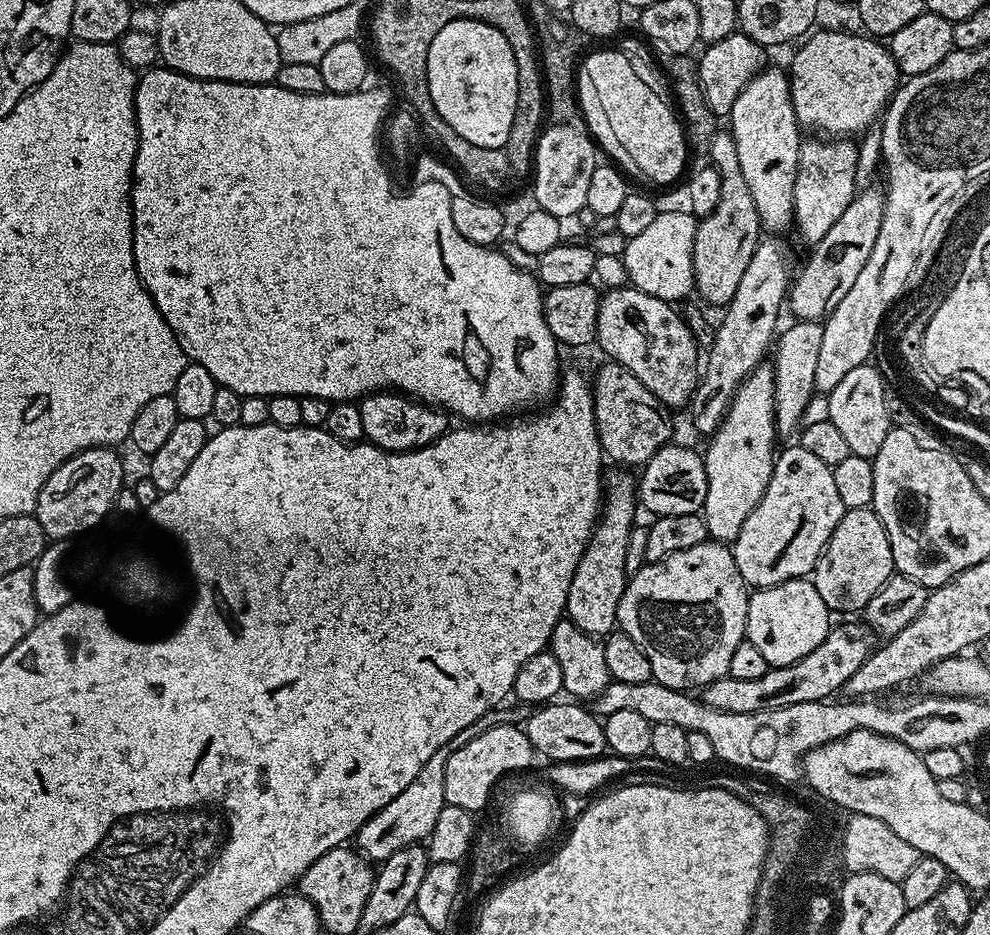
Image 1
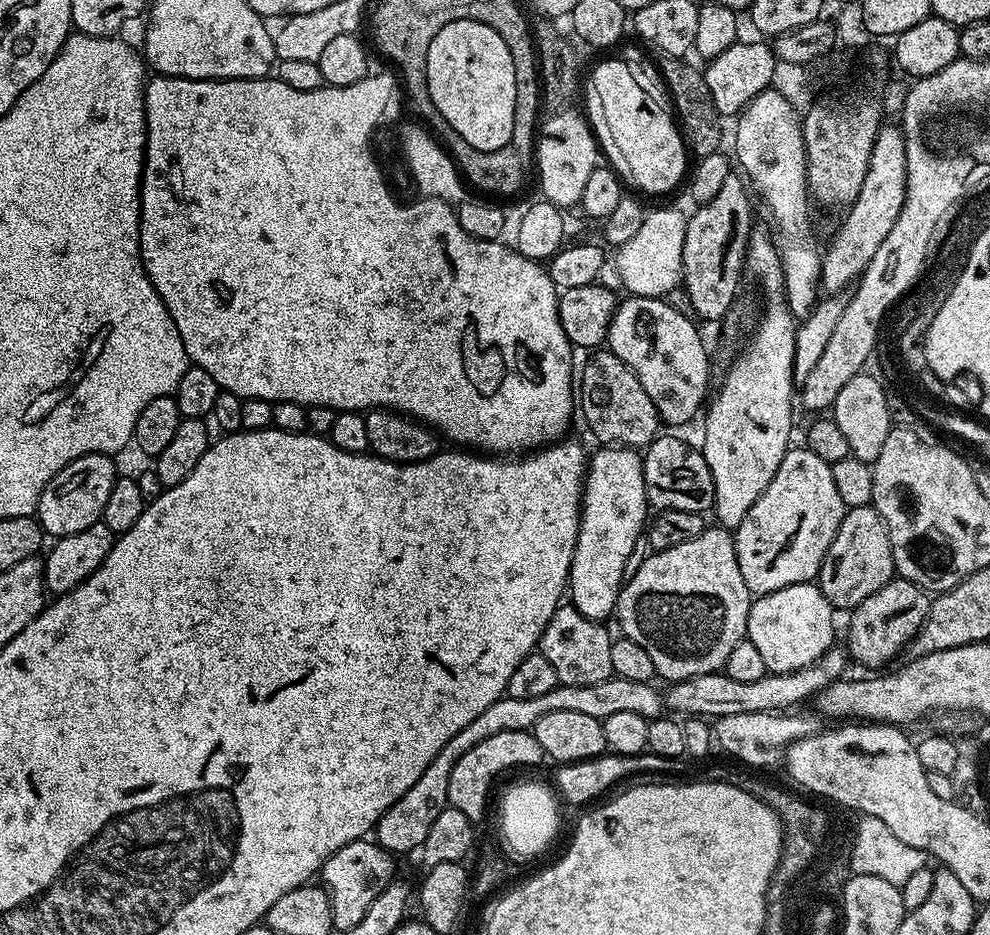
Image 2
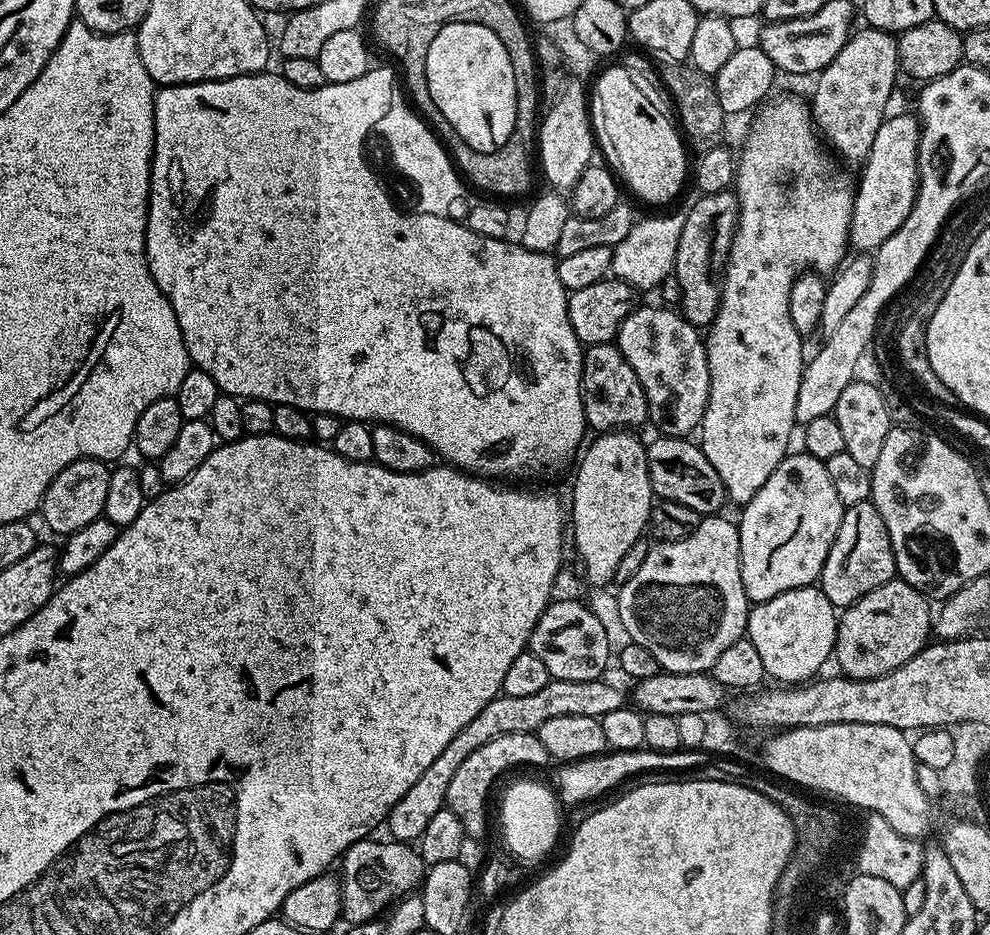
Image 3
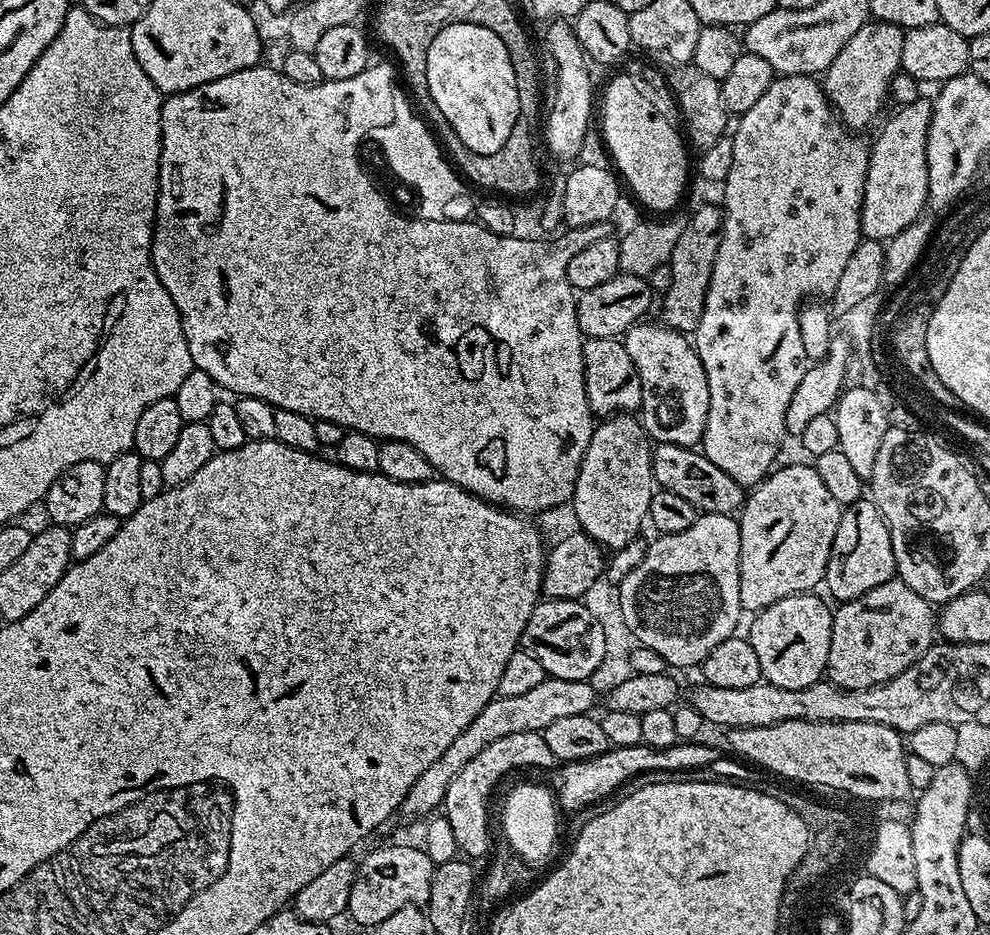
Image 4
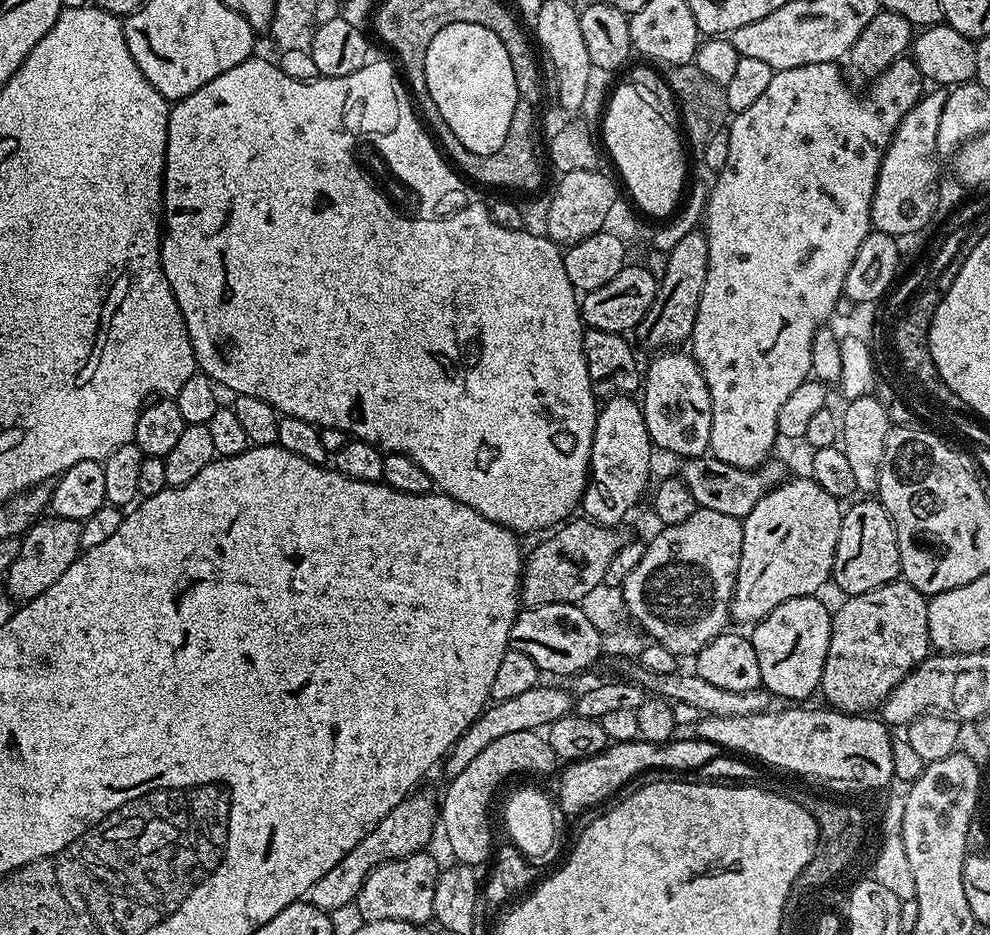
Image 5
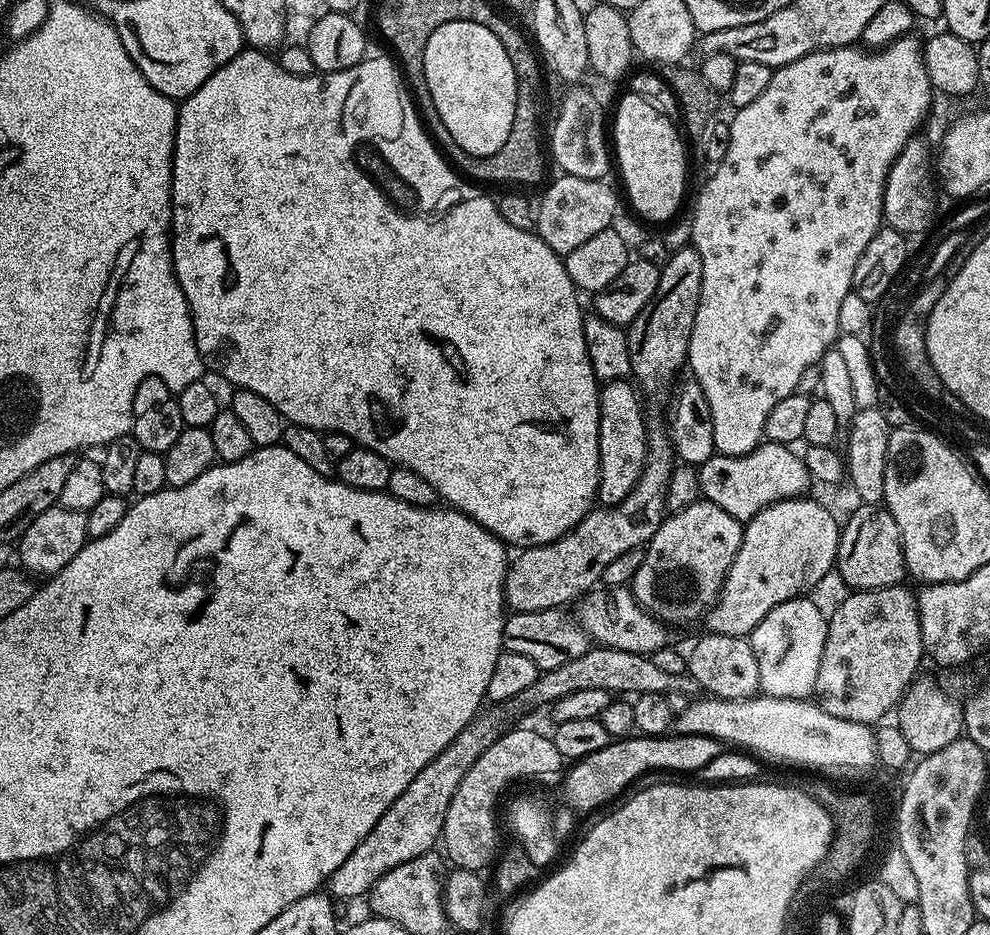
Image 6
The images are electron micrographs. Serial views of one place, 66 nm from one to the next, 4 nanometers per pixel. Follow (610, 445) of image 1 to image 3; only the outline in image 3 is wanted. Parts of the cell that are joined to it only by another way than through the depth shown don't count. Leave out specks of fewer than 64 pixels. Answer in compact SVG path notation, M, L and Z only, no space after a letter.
M615 343L589 344L584 348L582 398L584 418L593 433L636 430L640 423L648 420L648 403L642 382L638 382L638 374L634 374L630 362L626 362Z

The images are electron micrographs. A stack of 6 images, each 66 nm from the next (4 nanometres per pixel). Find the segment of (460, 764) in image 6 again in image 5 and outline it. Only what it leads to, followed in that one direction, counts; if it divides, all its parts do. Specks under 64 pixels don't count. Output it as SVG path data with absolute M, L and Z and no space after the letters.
M417 790L398 802L398 806L394 806L394 810L390 810L390 814L386 814L386 818L382 818L382 822L378 822L378 826L374 826L374 830L370 830L370 834L366 834L366 838L362 838L362 842L358 842L358 846L354 846L354 850L350 850L342 862L338 862L338 866L333 866L327 874L318 878L318 882L314 882L310 893L311 904L329 914L336 914L339 908L347 904L349 907L362 890L366 878L377 866L425 851L435 832L437 835L437 801L432 801L423 790Z

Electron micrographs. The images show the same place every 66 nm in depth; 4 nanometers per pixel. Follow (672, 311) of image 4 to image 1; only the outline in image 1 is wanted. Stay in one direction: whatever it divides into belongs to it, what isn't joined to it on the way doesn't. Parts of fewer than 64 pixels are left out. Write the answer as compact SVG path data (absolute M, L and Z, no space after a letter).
M717 130L706 156L712 159L709 160L711 167L716 168L722 178L722 198L718 198L718 206L697 223L691 240L694 292L705 305L726 306L734 298L734 290L738 290L746 266L750 266L750 258L762 239L762 229L754 198L750 198L750 186L746 186L742 165L738 163L738 146L734 146L731 131Z

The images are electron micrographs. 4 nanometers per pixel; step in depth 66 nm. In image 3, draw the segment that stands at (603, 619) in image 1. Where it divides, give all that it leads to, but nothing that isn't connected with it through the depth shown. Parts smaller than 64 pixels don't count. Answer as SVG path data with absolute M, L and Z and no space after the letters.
M632 430L601 432L595 437L596 441L592 445L589 443L583 449L579 457L580 465L578 465L579 460L575 465L577 468L576 481L572 484L570 540L571 543L572 540L576 543L576 552L580 555L581 562L584 563L585 578L596 588L602 587L603 584L613 583L618 564L625 557L626 552L634 546L634 542L638 542L645 535L648 528L654 493L647 464L647 447L645 441L640 441L636 435L637 433Z

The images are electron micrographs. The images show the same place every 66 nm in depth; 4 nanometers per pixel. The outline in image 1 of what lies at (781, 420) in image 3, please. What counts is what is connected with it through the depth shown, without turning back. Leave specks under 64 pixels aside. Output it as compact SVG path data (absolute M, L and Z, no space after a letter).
M765 362L740 383L722 422L707 441L708 449L702 452L708 487L702 515L711 539L734 542L738 538L742 522L766 494L778 455L776 439L774 370Z

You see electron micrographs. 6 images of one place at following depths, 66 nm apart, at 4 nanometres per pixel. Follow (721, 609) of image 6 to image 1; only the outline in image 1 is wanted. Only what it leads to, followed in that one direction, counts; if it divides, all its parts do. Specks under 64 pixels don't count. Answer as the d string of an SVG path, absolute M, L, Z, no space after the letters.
M793 446L779 453L772 466L772 477L766 486L766 494L754 506L750 518L742 522L738 538L731 545L734 562L742 574L744 583L753 589L769 588L787 580L798 580L807 577L815 569L824 548L828 544L830 534L838 526L845 514L845 507L834 484L832 469L821 462L810 450Z

